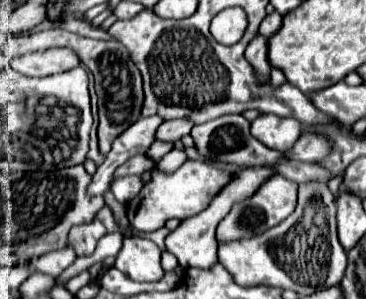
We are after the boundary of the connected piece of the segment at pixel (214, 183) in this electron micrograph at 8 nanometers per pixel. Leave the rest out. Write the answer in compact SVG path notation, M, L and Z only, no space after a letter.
M186 161L172 175L164 175L164 173L154 171L152 181L148 185L144 185L142 191L138 193L138 197L128 203L128 207L126 207L128 221L136 231L142 231L142 233L160 229L172 217L182 221L190 213L200 213L202 209L206 209L208 203L212 201L212 195L224 183L228 183L228 173L216 169L214 165L210 165L206 161Z

